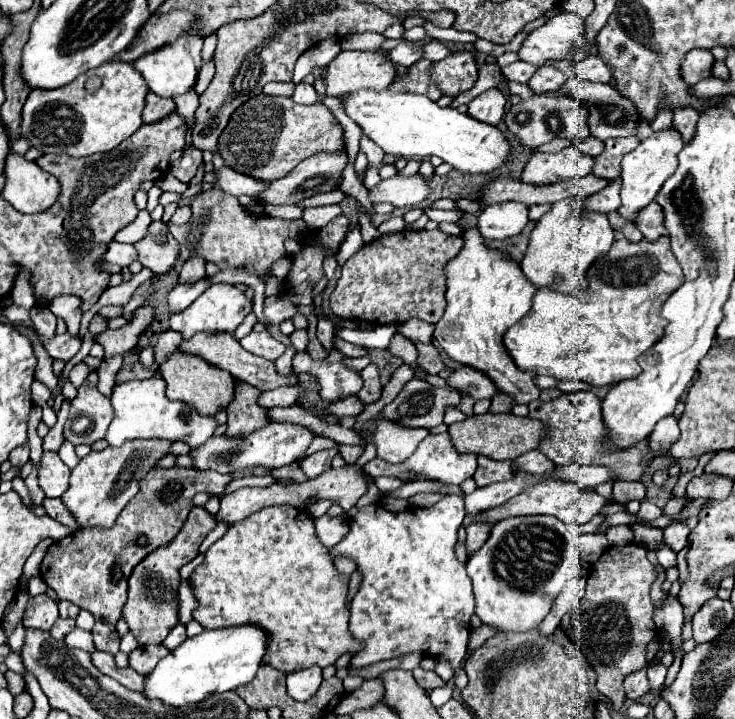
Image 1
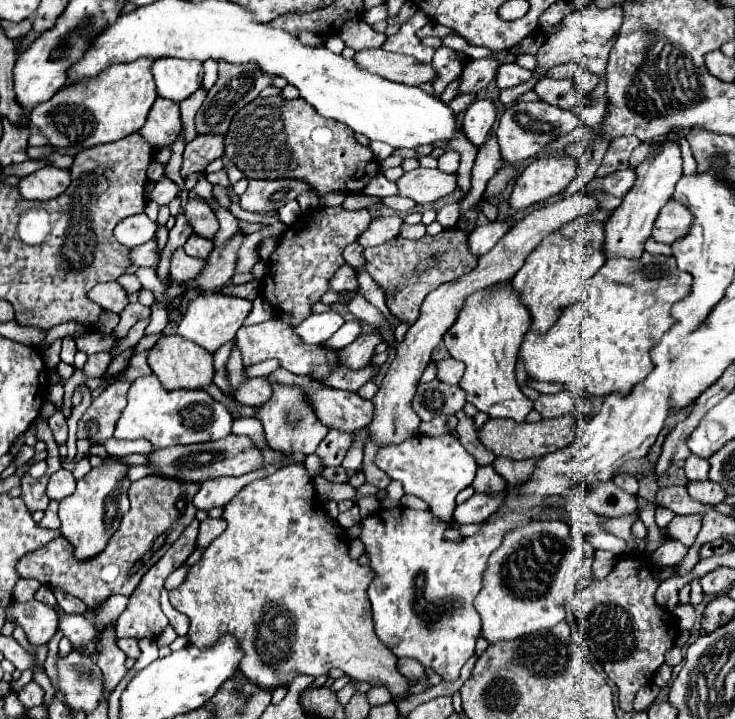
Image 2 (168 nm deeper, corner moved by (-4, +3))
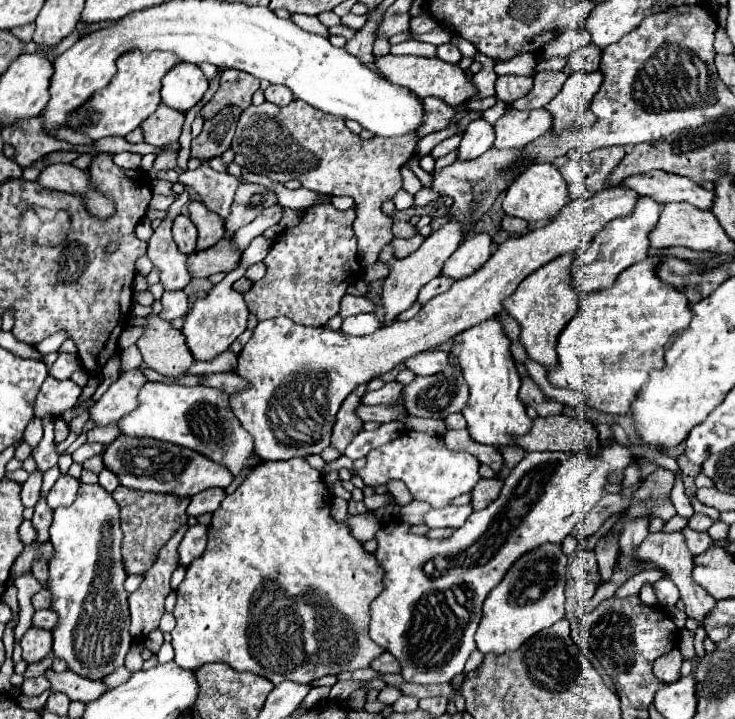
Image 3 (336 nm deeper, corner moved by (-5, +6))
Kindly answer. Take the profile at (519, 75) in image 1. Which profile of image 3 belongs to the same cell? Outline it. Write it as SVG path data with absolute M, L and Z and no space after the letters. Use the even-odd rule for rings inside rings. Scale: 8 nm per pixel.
M506 74L498 76L496 80L496 96L498 100L510 104L522 96L526 96L532 88L532 76L516 76L516 74Z

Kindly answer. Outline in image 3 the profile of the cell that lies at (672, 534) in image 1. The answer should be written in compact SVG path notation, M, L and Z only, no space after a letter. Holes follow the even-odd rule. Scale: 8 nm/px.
M694 514L690 520L688 520L688 526L696 532L706 532L710 526L712 526L712 520L704 514Z

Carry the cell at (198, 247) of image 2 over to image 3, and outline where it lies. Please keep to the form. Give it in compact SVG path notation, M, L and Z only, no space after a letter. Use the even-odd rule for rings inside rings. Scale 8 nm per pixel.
M178 216L174 218L174 226L172 226L172 234L174 234L174 242L180 248L192 248L192 250L182 250L182 254L192 254L196 250L196 242L198 242L198 232L194 230L194 224L188 216Z

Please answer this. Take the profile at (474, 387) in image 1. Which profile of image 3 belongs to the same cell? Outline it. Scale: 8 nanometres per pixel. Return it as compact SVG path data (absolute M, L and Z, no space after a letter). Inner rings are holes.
M434 350L434 352L422 352L416 354L414 358L406 360L406 366L416 372L418 376L430 376L430 374L440 374L446 368L450 368L450 360L448 360L448 352L444 350Z

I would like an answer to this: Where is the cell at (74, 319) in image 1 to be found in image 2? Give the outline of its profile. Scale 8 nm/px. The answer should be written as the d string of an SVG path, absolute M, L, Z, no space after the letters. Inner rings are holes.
M65 337L63 339L63 349L61 349L61 361L67 365L73 365L73 355L75 355L75 341L73 337Z

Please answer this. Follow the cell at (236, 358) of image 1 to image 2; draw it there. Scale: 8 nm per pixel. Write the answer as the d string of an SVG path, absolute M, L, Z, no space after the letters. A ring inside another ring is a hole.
M277 369L275 373L269 375L271 381L279 381L285 385L301 385L305 389L305 397L309 397L311 405L315 407L317 417L321 419L323 425L339 429L339 431L359 431L365 429L369 425L369 421L373 419L373 403L367 399L361 399L357 393L349 393L349 391L337 391L337 389L329 389L317 381L309 381L309 377L297 377L285 369Z

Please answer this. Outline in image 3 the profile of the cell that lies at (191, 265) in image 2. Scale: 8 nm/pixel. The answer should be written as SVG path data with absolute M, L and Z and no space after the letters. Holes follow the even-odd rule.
M222 238L218 244L194 252L186 258L186 266L192 278L208 278L216 272L230 272L238 264L240 256L234 254L234 246L228 238Z

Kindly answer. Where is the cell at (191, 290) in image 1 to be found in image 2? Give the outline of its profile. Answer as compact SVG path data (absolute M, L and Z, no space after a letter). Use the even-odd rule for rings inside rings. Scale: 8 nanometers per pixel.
M239 229L231 241L223 243L221 247L213 247L211 255L207 257L205 269L195 279L197 285L193 287L193 293L209 293L221 289L231 281L237 265L237 251L243 245L243 239L245 239L245 231Z

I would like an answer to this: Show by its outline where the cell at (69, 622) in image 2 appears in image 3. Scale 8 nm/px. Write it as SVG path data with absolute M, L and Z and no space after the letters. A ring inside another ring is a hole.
M40 610L40 612L34 612L32 626L52 630L56 624L58 624L58 614L56 614L54 610Z

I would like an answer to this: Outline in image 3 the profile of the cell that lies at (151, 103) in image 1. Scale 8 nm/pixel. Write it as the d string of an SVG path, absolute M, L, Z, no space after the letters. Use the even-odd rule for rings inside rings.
M160 104L158 110L150 118L146 118L140 126L144 132L144 142L162 148L180 138L182 124L184 124L184 112L170 110L170 106Z

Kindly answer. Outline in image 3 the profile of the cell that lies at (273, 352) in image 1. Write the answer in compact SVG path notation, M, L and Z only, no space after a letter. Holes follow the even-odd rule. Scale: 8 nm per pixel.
M614 186L602 194L592 194L566 204L548 226L502 242L476 274L454 282L448 292L434 296L414 318L392 322L368 336L354 338L324 326L300 326L286 316L258 322L250 342L238 354L236 370L236 374L250 382L250 388L230 396L232 412L242 422L244 430L254 436L256 454L262 460L288 460L294 456L306 458L308 454L320 454L330 444L336 412L350 392L360 384L390 372L406 358L434 350L438 344L452 340L458 332L500 314L502 302L528 274L560 254L584 250L610 220L630 214L636 198L638 194L632 190ZM282 396L290 400L292 412L306 422L306 426L272 426L272 420L268 418L270 402Z

